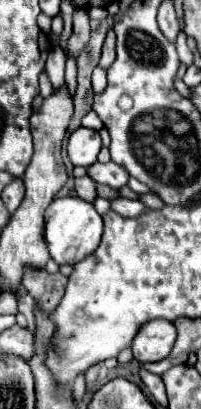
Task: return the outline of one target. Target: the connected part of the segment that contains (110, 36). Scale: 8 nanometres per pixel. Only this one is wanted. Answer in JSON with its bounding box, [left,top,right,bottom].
[99,30,115,70]

